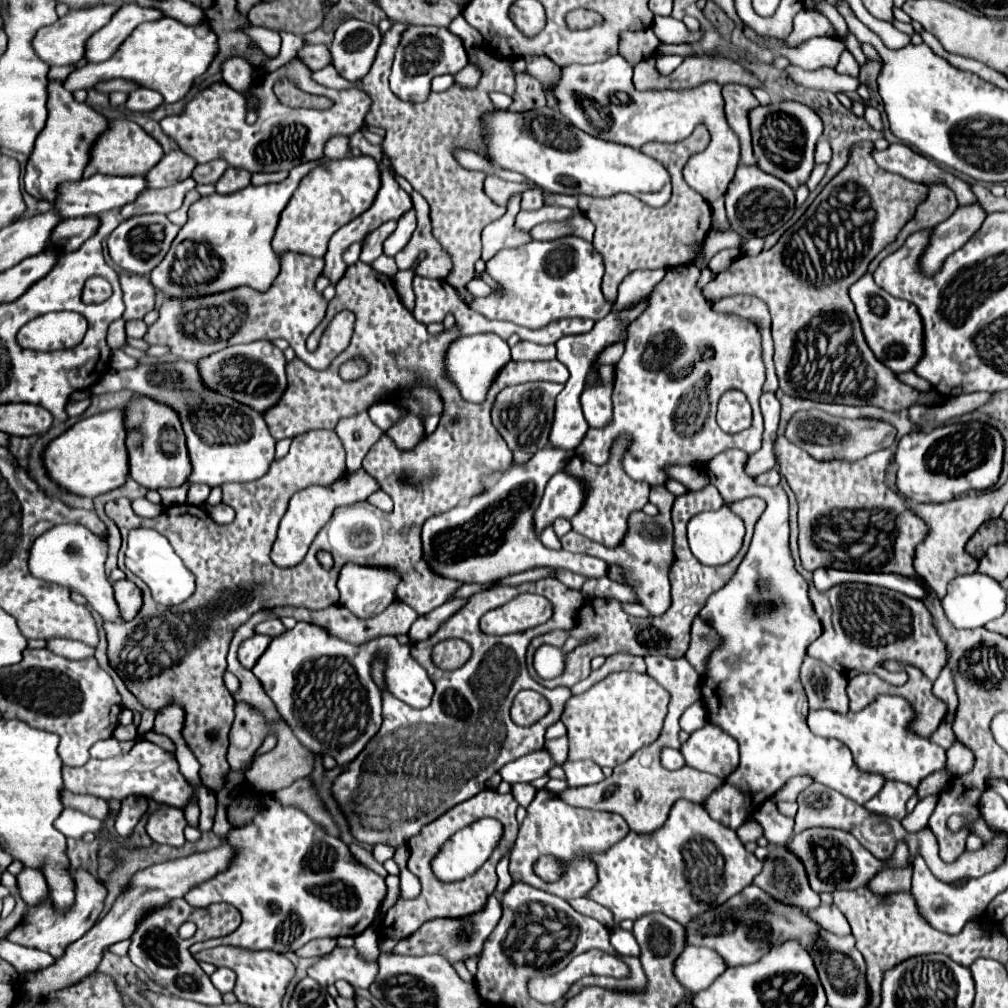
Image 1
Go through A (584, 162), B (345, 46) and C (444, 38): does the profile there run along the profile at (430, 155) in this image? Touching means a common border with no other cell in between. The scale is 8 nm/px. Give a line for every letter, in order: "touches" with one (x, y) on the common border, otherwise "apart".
A: touches (488, 131)
B: touches (373, 61)
C: touches (390, 72)

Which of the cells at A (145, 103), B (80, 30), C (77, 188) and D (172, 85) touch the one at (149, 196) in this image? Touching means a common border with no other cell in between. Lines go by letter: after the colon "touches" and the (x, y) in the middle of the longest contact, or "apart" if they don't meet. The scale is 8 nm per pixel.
A: apart
B: apart
C: touches (134, 200)
D: apart

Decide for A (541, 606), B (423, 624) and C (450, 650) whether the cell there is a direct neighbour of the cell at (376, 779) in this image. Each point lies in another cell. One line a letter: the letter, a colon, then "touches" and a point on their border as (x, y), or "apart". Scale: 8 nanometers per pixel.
A: touches (508, 602)
B: touches (441, 625)
C: touches (444, 640)

